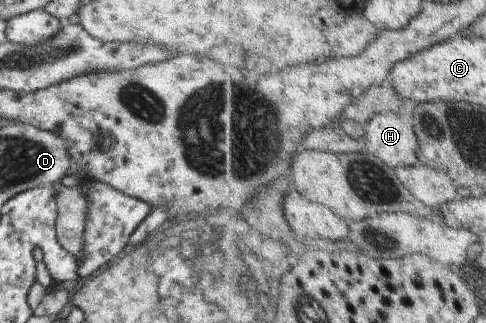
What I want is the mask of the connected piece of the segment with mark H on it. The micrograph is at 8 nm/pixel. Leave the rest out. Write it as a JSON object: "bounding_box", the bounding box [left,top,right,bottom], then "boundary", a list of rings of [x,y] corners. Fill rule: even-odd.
{"bounding_box":[366,113,421,169],"boundary":[[[399,113],[377,114],[366,125],[366,138],[369,152],[374,152],[386,164],[397,169],[400,165],[413,165],[421,160],[421,142],[415,131],[413,120],[407,120]]]}

